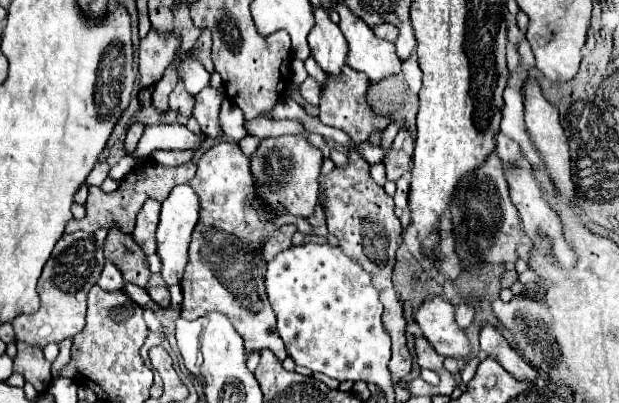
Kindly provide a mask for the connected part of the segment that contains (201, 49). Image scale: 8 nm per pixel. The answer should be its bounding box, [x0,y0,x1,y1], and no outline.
[194,29,214,73]

